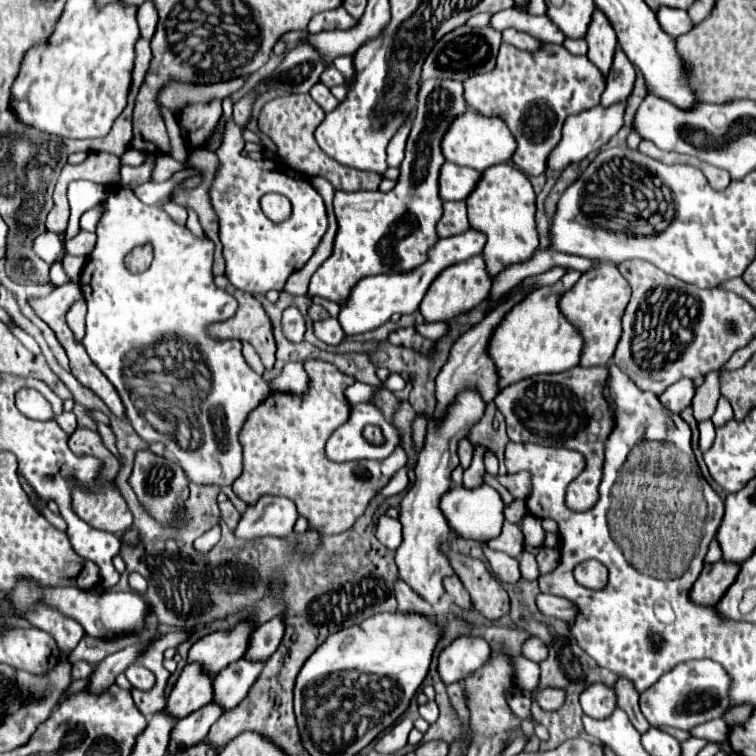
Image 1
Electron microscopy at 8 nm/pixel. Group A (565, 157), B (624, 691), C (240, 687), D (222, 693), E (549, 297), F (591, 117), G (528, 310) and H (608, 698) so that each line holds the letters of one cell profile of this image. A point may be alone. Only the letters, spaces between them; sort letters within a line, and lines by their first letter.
A F
B
C D
E G
H

